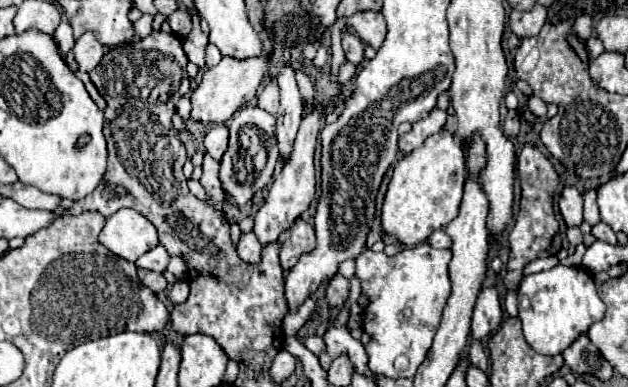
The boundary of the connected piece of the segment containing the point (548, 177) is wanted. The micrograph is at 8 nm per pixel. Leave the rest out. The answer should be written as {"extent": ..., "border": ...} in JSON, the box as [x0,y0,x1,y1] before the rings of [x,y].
{"extent":[503,144,561,290],"border":[[[525,144],[517,158],[517,172],[521,178],[521,206],[517,214],[517,222],[509,234],[511,256],[507,262],[507,274],[503,278],[507,290],[517,290],[519,282],[523,280],[523,268],[537,258],[555,256],[561,250],[561,236],[559,236],[559,222],[553,214],[553,192],[559,186],[559,174],[555,172],[553,164],[545,158],[545,154],[535,148],[533,144]]]}

